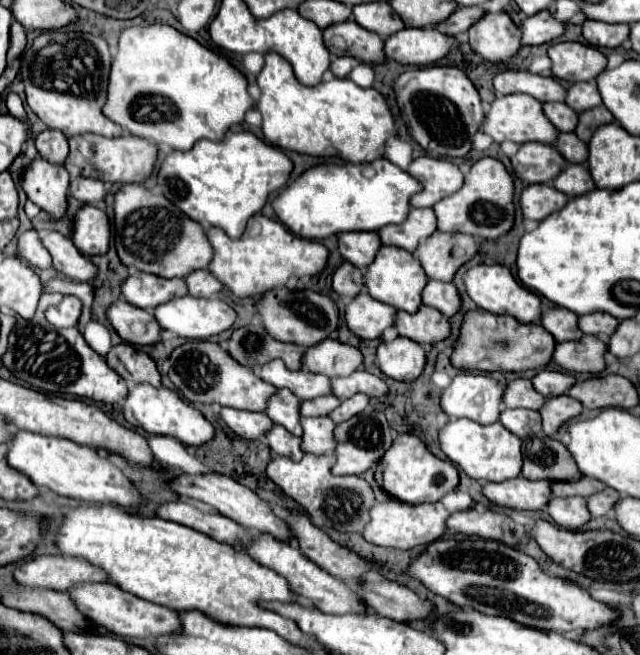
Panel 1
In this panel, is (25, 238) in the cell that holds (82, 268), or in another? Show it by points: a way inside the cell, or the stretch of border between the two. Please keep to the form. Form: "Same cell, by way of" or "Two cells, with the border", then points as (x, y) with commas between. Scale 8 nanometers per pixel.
Two cells, with the border (42, 237), (42, 243), (44, 244), (44, 247), (46, 247), (46, 249), (48, 249), (48, 251), (50, 252), (51, 260), (53, 260), (53, 267)

